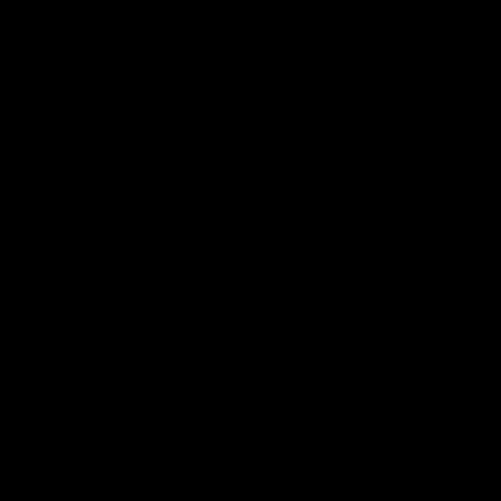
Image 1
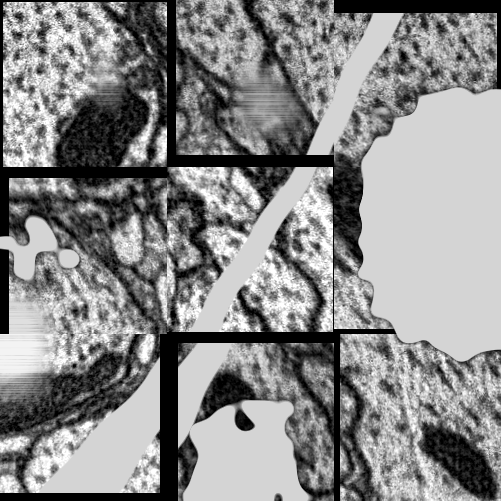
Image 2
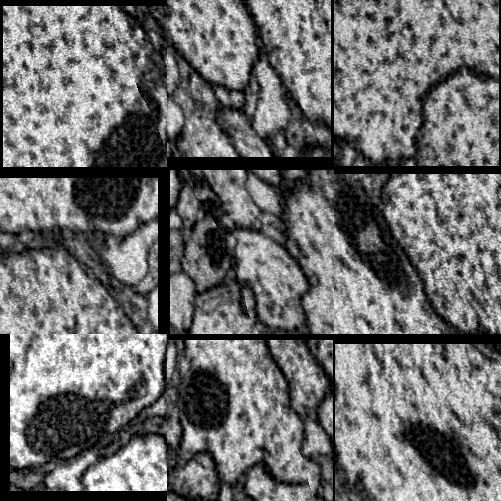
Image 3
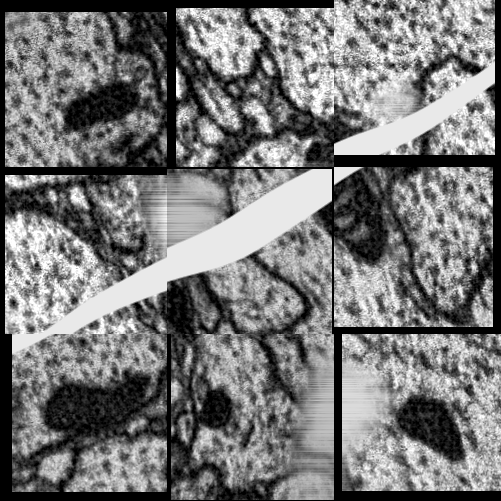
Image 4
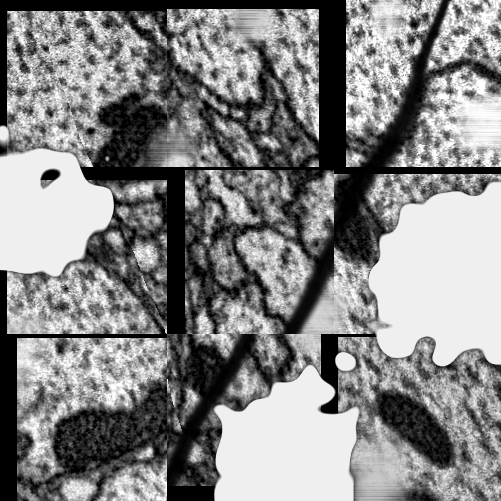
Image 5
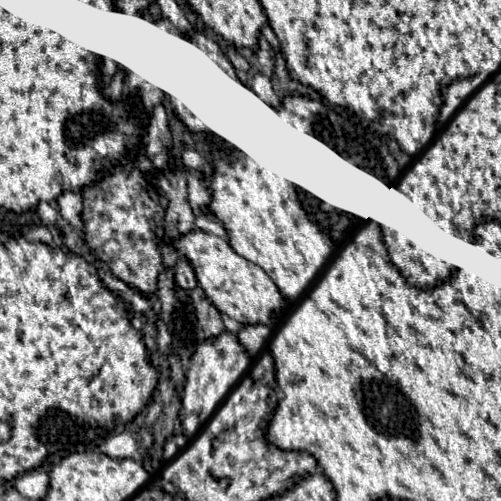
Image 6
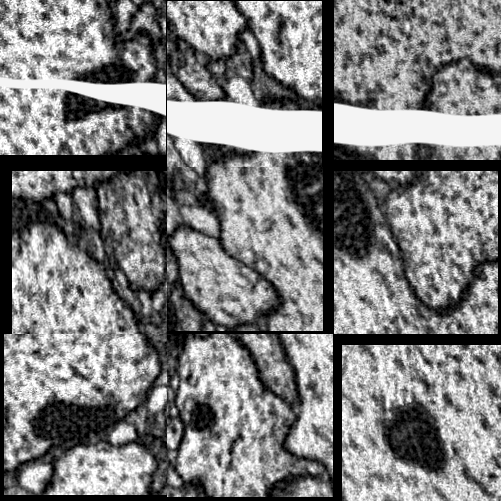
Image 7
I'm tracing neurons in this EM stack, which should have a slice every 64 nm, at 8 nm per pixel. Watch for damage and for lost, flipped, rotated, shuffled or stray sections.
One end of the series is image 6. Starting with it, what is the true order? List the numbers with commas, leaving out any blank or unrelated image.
6, 7, 4, 5, 2, 3

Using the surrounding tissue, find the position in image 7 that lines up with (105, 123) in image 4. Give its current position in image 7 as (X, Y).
(105, 117)

